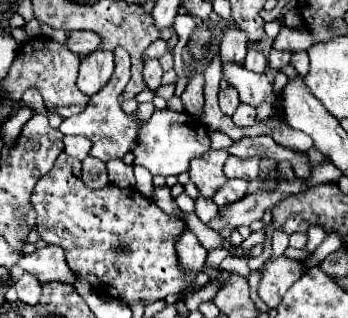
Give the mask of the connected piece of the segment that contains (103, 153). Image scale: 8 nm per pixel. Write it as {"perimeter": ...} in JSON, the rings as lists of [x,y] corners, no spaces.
{"perimeter":[[[115,48],[113,54],[115,54],[115,72],[113,72],[111,80],[103,86],[103,90],[99,90],[99,94],[91,96],[91,102],[89,102],[87,110],[83,110],[83,114],[63,120],[63,124],[59,128],[63,134],[83,134],[83,136],[87,136],[93,142],[93,148],[91,148],[89,154],[103,160],[103,162],[109,162],[113,158],[123,158],[129,152],[131,144],[135,144],[135,140],[137,140],[139,122],[147,122],[155,111],[152,102],[140,103],[139,108],[132,115],[125,114],[121,110],[117,98],[119,98],[119,94],[123,92],[123,88],[127,86],[127,82],[131,78],[131,62],[129,62],[127,50],[123,50],[123,48]]]}

